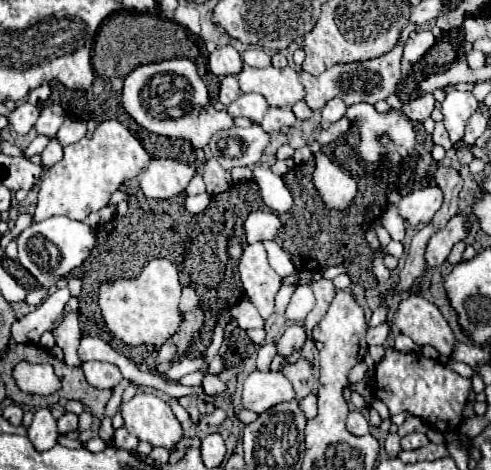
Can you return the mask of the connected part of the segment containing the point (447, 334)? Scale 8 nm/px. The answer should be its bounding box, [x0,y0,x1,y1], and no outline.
[392,296,458,356]

